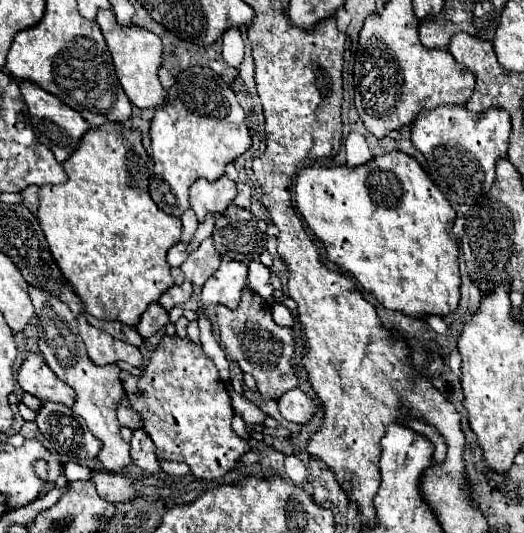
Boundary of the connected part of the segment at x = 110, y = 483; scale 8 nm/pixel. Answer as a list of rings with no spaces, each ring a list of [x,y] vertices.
[[[92,470],[90,482],[96,486],[98,494],[108,500],[108,502],[126,502],[134,500],[138,492],[132,488],[130,480],[124,478],[122,474],[108,474],[104,470]]]

